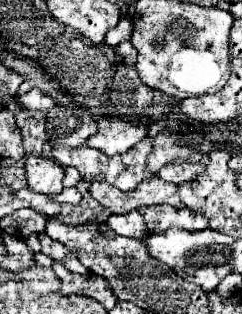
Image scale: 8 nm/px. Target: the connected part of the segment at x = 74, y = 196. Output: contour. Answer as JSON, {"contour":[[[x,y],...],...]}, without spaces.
{"contour":[[[63,188],[61,194],[55,194],[55,196],[49,196],[51,200],[57,200],[57,202],[69,202],[69,204],[77,204],[81,200],[81,194],[77,192],[77,188]]]}

